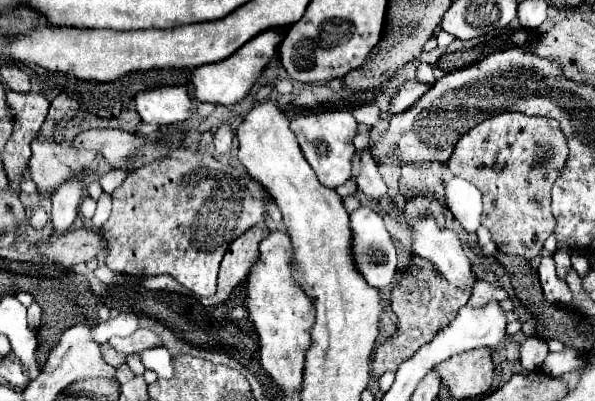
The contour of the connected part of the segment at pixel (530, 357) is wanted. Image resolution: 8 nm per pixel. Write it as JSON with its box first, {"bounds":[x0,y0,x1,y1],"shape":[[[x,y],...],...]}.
{"bounds":[519,336,549,372],"shape":[[[525,336],[525,338],[519,338],[519,352],[521,352],[523,370],[533,372],[543,364],[549,350],[547,350],[547,344],[543,338]]]}

